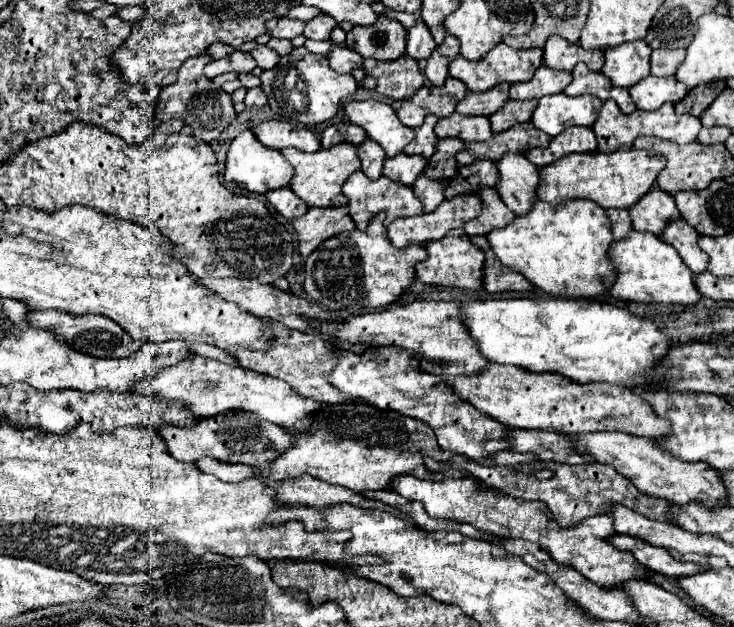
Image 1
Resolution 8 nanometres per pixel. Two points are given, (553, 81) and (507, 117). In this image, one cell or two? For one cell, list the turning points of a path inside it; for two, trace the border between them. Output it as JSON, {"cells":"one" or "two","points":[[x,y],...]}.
{"cells":"two","points":[[509,99],[517,101],[539,99]]}

